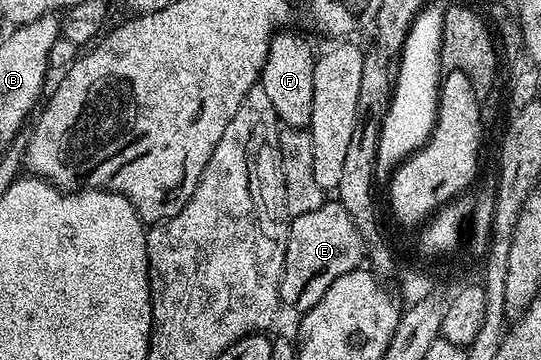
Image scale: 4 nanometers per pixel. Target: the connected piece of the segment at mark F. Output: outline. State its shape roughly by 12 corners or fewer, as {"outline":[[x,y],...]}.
{"outline":[[274,34],[259,84],[278,123],[304,130],[315,96],[307,39]]}

